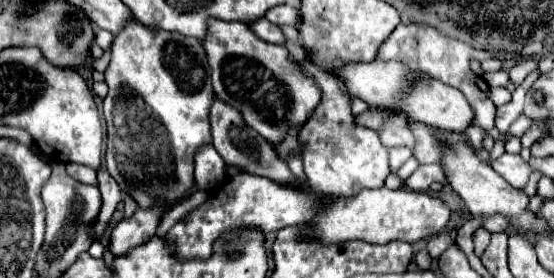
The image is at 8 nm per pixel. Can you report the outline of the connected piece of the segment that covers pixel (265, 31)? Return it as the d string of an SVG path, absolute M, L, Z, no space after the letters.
M267 19L255 21L255 23L251 25L251 31L253 31L257 37L261 37L263 41L267 41L267 43L277 43L277 45L285 45L285 43L287 43L283 31L281 31L277 25L273 25L271 21L267 21Z

